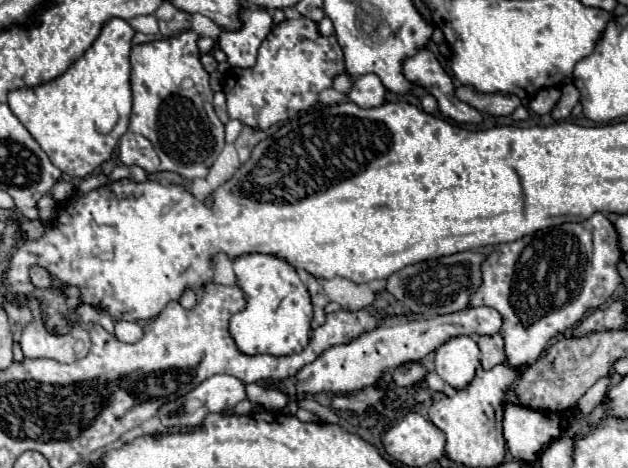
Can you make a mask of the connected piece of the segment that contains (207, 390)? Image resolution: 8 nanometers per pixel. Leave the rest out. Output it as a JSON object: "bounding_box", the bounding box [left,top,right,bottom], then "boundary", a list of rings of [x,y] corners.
{"bounding_box":[159,375,247,427],"boundary":[[[213,375],[209,379],[205,379],[199,387],[195,387],[193,391],[189,391],[185,397],[175,399],[173,403],[167,403],[159,409],[159,419],[165,427],[195,427],[199,425],[209,413],[221,413],[233,405],[237,405],[239,401],[247,399],[245,393],[245,383],[233,375]]]}

